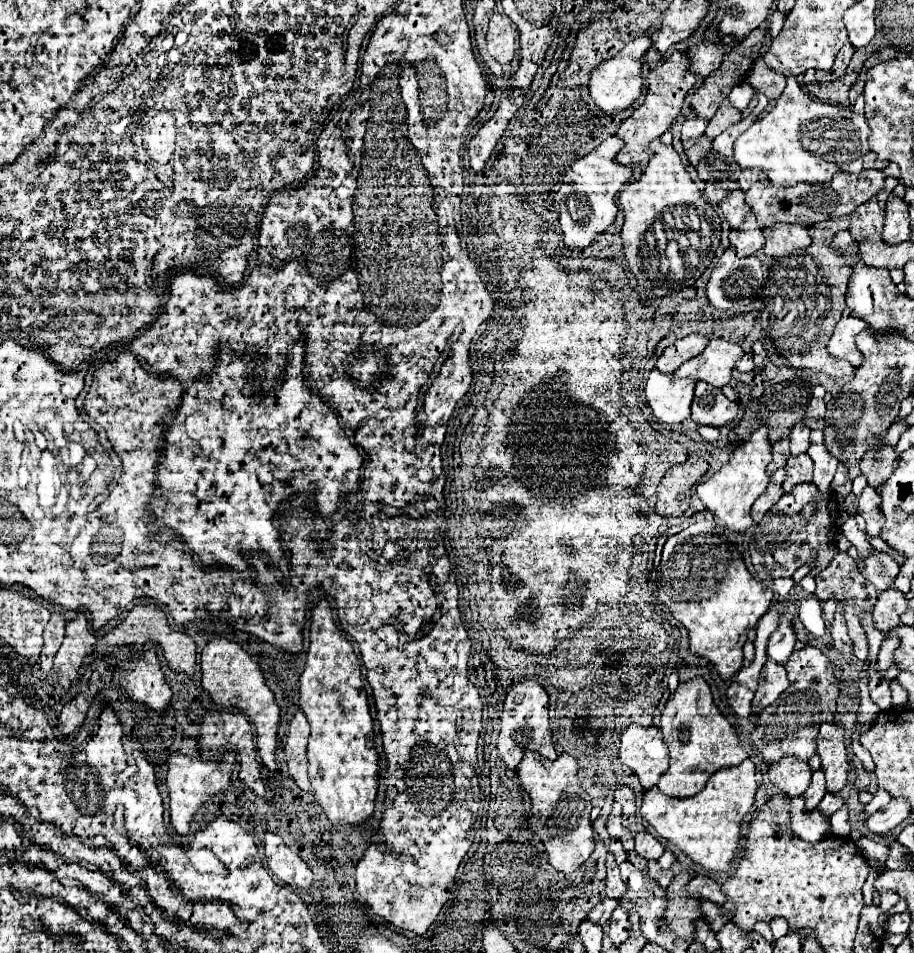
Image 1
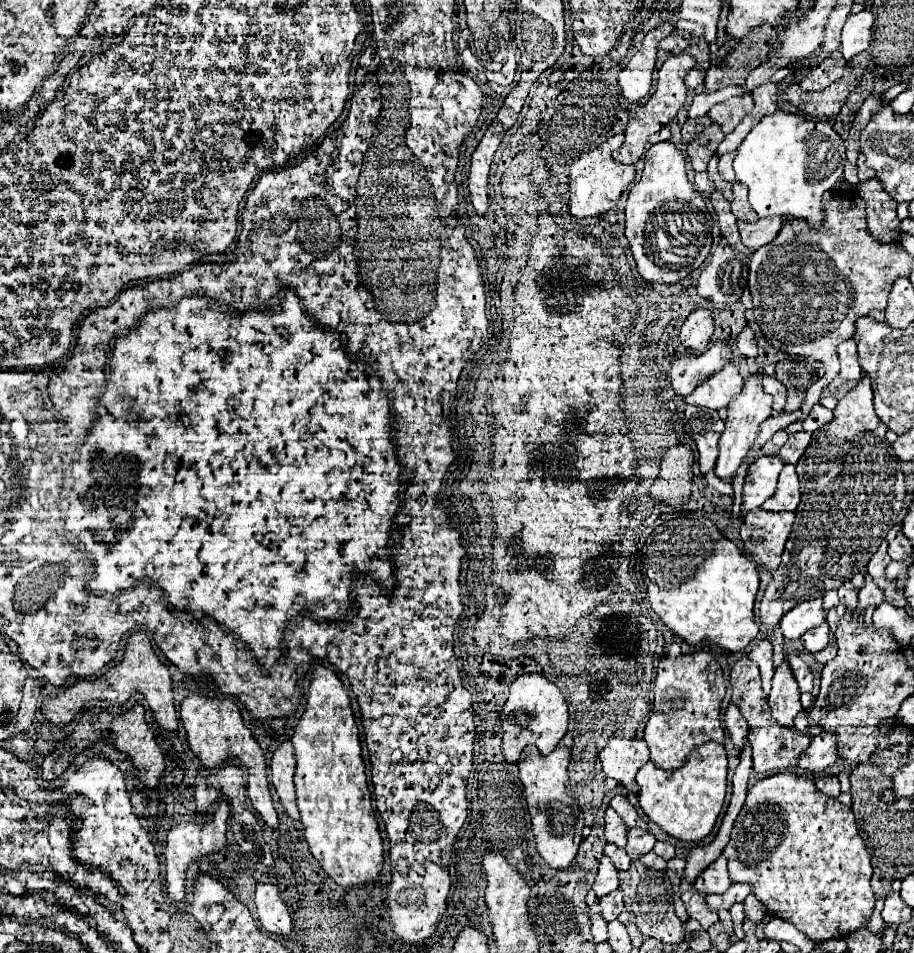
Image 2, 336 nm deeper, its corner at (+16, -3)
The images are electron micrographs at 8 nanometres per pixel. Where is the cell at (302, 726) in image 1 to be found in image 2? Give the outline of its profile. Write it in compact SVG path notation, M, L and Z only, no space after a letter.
M284 740L280 744L280 748L274 752L272 762L270 762L270 778L272 784L280 796L280 802L286 810L288 816L292 816L294 820L300 818L298 814L298 806L296 806L296 788L294 788L294 750L290 740Z

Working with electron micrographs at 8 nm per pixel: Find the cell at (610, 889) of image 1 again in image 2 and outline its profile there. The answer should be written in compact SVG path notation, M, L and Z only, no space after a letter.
M602 856L600 860L600 868L596 874L596 880L592 884L592 890L596 892L596 896L606 896L610 892L614 892L618 888L618 872L612 864L612 860L608 856Z

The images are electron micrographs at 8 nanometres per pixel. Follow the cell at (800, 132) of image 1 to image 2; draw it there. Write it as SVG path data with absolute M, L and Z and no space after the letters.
M782 110L774 114L766 114L744 138L744 142L736 150L734 158L734 172L736 180L740 184L746 184L750 190L750 206L754 212L764 218L764 216L794 216L794 218L804 218L814 226L820 226L824 212L820 198L826 190L834 188L834 184L842 178L844 172L844 162L846 162L846 148L844 140L838 136L838 132L832 128L830 122L826 120L808 120L806 116L800 114L786 114Z

